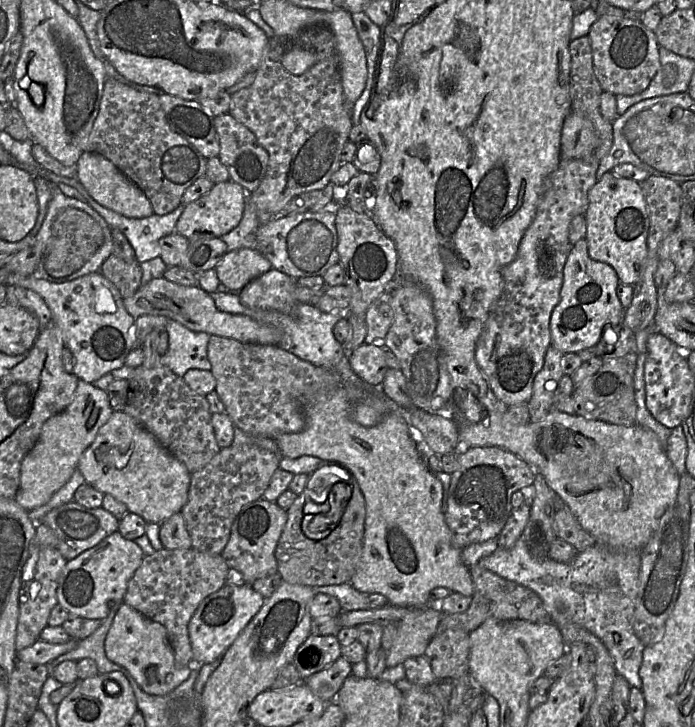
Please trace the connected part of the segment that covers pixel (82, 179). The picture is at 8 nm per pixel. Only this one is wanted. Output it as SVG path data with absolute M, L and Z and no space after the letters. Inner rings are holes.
M98 153L81 154L76 164L76 178L92 199L118 214L128 218L146 218L154 214L152 205L144 192L111 161Z

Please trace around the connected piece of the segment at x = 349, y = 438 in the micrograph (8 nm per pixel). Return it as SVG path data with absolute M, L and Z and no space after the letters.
M341 385L324 394L304 397L301 407L305 416L305 428L297 433L283 433L273 438L278 444L281 457L296 459L314 456L324 461L335 462L346 468L356 478L365 499L365 531L361 560L350 584L359 592L379 593L388 599L388 604L423 608L431 601L431 590L445 587L464 596L473 596L474 585L470 568L462 560L462 550L451 541L451 531L443 512L443 487L423 460L417 444L417 436L405 419L388 412L381 421L365 427L350 416L351 393Z

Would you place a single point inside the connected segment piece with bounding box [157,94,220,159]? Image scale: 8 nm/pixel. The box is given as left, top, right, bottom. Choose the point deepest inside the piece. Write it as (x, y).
(188, 118)

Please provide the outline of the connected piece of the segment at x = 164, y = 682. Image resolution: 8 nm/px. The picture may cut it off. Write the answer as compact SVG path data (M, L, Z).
M124 602L120 604L113 623L105 639L105 653L107 658L127 669L133 676L141 689L150 695L166 695L183 683L191 672L191 668L187 665L180 664L175 657L173 648L169 642L166 628L142 613L133 609Z

